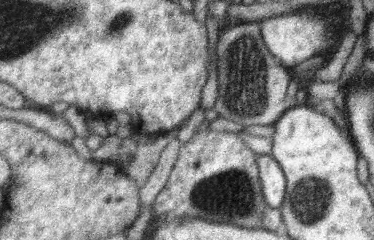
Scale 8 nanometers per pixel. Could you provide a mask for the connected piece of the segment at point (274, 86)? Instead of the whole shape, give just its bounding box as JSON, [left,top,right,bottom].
[215,22,295,126]

